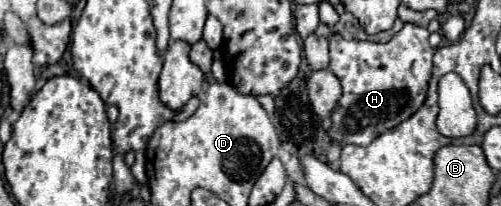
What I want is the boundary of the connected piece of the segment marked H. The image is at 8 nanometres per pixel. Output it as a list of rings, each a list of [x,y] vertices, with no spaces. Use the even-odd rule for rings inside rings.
[[[405,24],[385,44],[345,40],[339,34],[329,36],[329,70],[341,80],[343,86],[343,94],[331,112],[333,126],[327,132],[331,142],[339,146],[367,146],[379,134],[395,128],[415,114],[427,98],[433,52],[427,28],[417,24]]]

